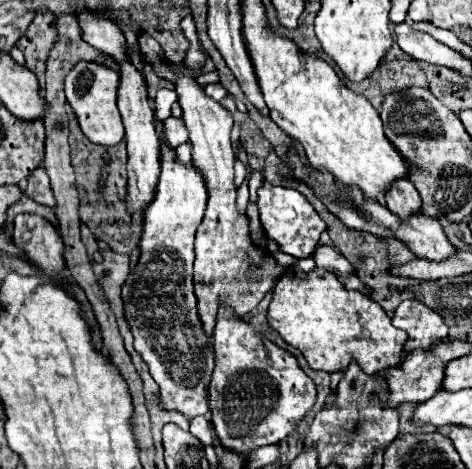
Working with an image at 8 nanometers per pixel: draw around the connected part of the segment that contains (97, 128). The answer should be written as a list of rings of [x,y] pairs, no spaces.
[[[80,60],[66,76],[66,100],[72,106],[82,132],[90,142],[102,146],[116,146],[124,138],[124,126],[118,112],[118,88],[120,88],[120,72],[112,70],[100,62]]]

